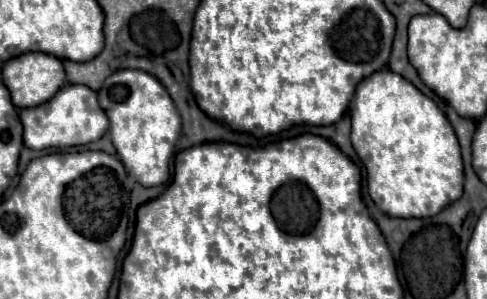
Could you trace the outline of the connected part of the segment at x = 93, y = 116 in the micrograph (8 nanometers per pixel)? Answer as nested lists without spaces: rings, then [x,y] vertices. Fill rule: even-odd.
[[[64,85],[50,101],[32,109],[20,109],[20,121],[24,125],[24,145],[30,149],[92,143],[108,129],[108,117],[98,105],[98,95],[86,85]]]

